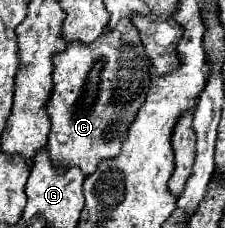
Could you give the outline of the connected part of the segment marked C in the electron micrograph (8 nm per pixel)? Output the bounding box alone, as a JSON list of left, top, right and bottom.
[47,18,151,176]

